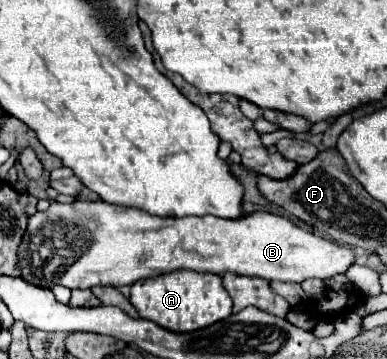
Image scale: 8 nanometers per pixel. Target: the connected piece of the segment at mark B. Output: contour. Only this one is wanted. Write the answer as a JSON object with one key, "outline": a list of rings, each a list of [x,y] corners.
{"outline":[[[52,202],[46,212],[36,212],[28,220],[28,230],[18,248],[22,266],[22,278],[30,284],[52,288],[54,284],[66,288],[92,288],[92,286],[132,286],[136,280],[166,274],[170,270],[194,270],[226,274],[234,272],[240,276],[258,276],[266,280],[302,282],[306,278],[328,280],[336,274],[346,274],[354,264],[354,250],[340,246],[334,240],[316,236],[300,226],[294,226],[288,218],[254,212],[238,220],[224,220],[216,216],[184,216],[184,218],[162,218],[146,214],[138,208],[108,204],[108,202],[84,202],[72,204]]]}

